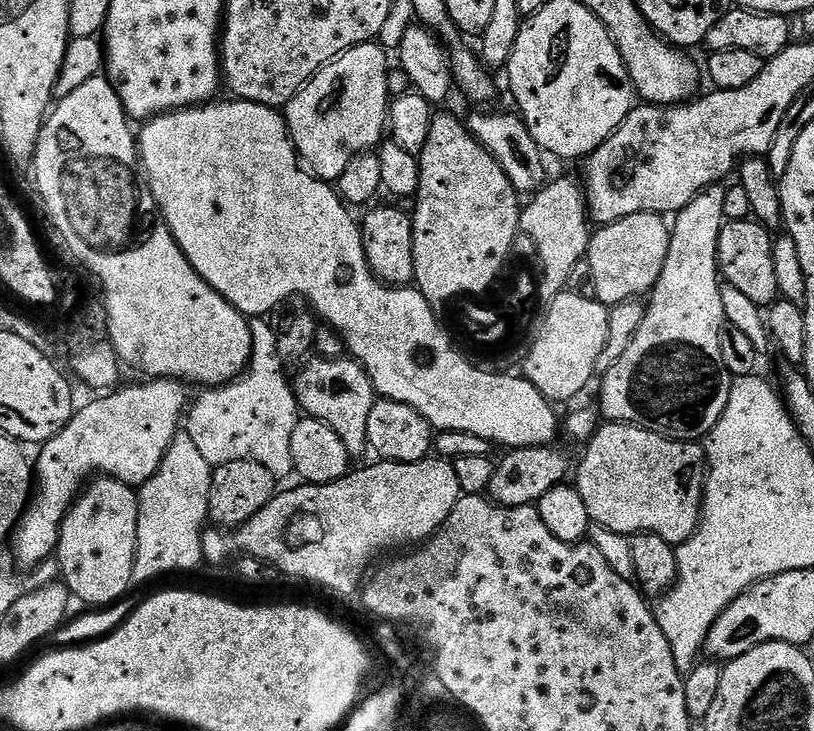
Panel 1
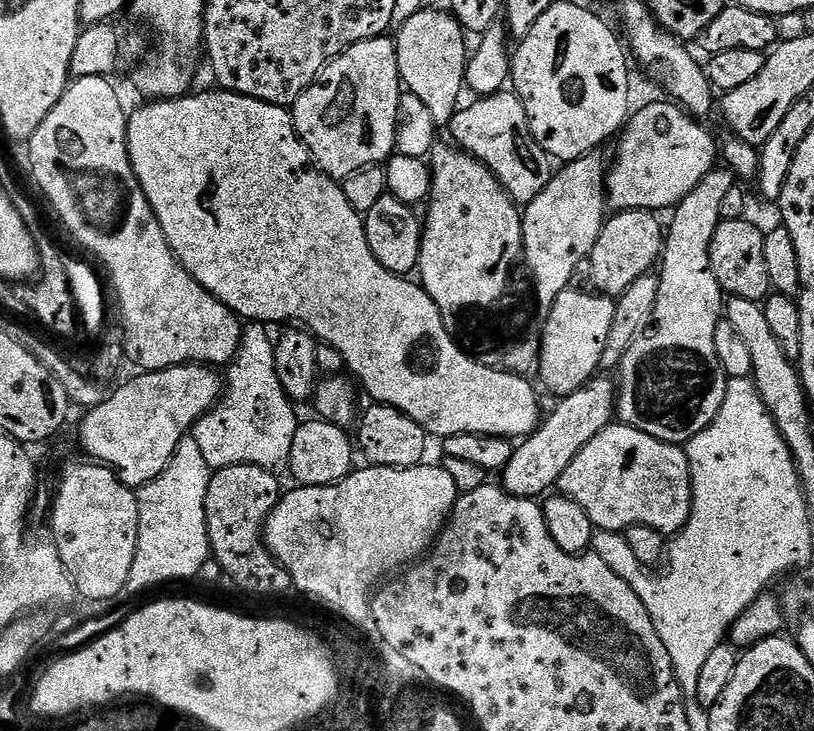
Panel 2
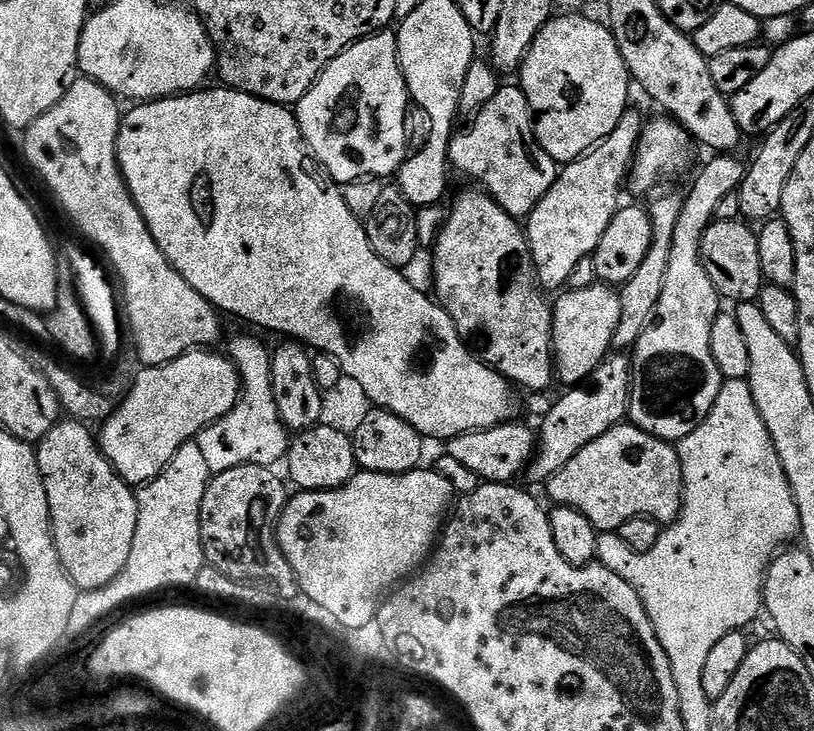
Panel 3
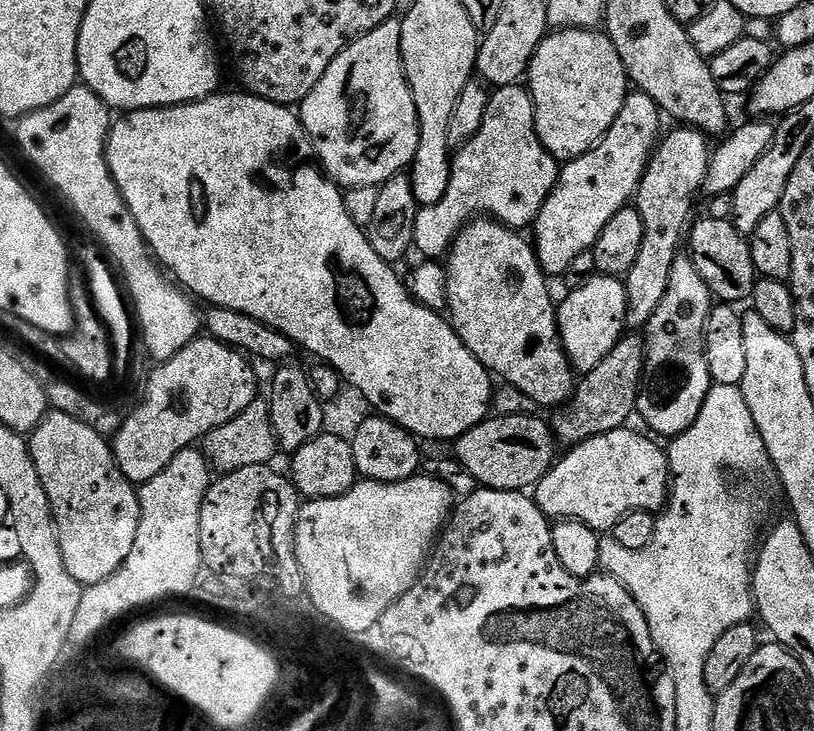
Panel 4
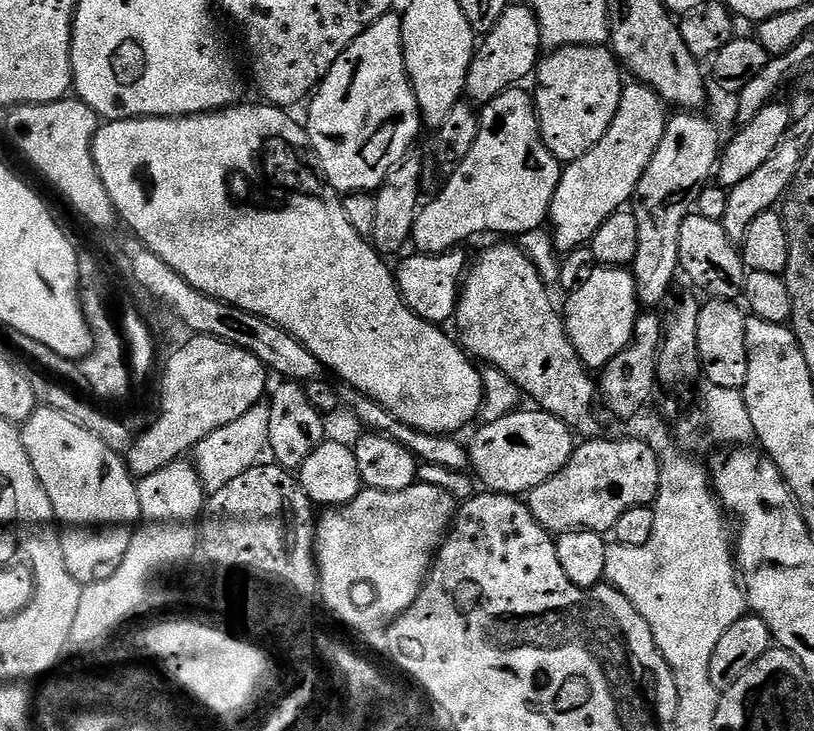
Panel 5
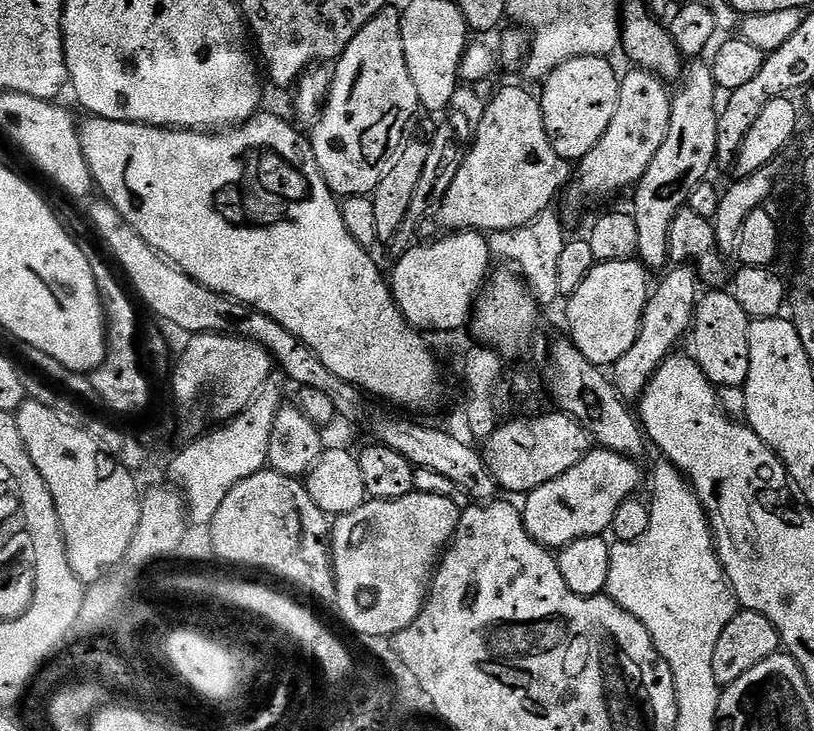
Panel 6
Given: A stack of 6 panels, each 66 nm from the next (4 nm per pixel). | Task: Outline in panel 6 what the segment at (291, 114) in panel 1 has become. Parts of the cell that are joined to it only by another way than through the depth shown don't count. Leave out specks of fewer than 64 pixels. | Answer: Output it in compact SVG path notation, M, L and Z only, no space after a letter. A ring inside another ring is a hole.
M389 6L382 9L371 22L362 26L362 30L358 30L354 42L350 42L339 60L335 61L328 101L324 104L319 120L311 129L310 139L322 178L326 178L330 190L337 197L367 196L375 192L378 182L382 182L386 170L396 158L396 153L405 143L404 131L407 130L408 123L415 118L421 107L413 79L407 69L400 19L399 7Z

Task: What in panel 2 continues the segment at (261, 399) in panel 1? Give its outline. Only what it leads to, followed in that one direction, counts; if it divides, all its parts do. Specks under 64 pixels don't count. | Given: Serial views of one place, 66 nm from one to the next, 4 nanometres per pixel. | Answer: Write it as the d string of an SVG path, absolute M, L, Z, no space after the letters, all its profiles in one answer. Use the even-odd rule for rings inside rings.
M259 321L243 325L230 382L227 381L215 407L196 421L190 433L212 470L240 464L258 465L275 472L287 467L300 418L296 416L295 403L278 380L274 368L275 341L268 332Z

